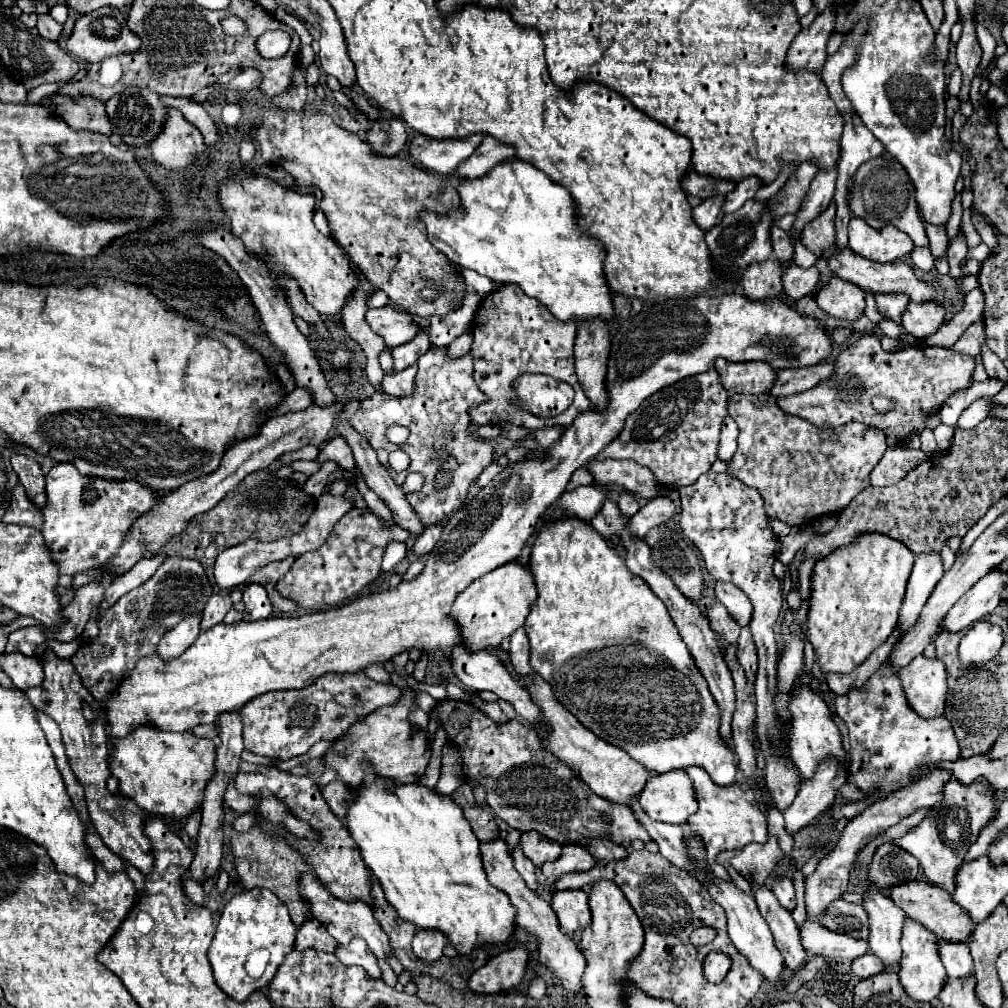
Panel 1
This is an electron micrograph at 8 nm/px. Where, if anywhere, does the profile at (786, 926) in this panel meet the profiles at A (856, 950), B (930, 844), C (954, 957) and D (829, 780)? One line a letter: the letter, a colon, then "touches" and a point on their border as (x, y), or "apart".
A: touches (801, 943)
B: apart
C: apart
D: apart

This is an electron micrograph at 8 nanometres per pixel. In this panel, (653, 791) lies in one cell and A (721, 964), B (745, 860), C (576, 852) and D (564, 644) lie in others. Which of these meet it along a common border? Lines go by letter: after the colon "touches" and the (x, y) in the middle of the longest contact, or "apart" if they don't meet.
A: apart
B: apart
C: apart
D: touches (672, 769)

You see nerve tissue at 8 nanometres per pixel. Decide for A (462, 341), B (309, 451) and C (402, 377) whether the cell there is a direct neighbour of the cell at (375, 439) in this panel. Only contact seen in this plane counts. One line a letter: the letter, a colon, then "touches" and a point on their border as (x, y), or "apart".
A: touches (455, 358)
B: apart
C: touches (409, 392)

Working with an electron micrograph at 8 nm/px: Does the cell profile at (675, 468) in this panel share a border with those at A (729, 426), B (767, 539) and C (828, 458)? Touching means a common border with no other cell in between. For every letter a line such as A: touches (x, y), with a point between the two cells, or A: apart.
A: touches (719, 436)
B: touches (695, 480)
C: touches (727, 405)

